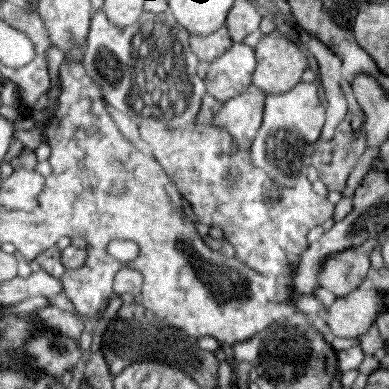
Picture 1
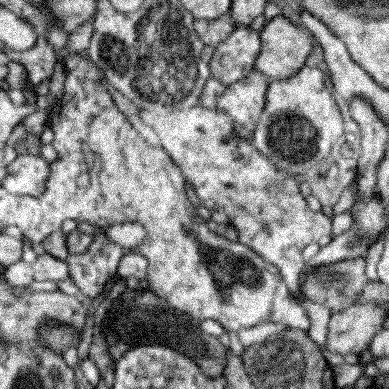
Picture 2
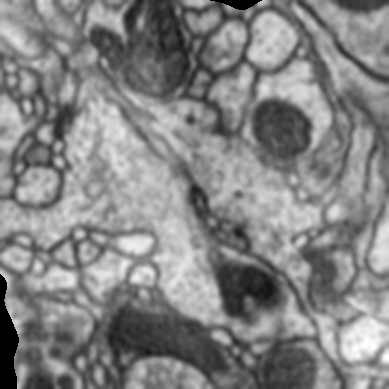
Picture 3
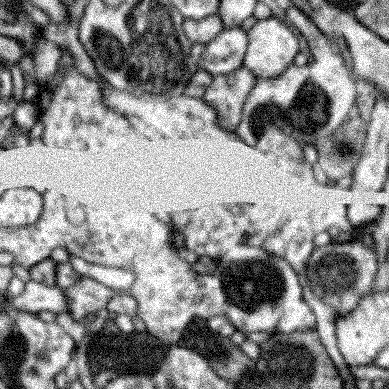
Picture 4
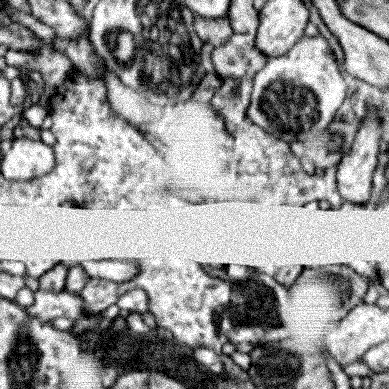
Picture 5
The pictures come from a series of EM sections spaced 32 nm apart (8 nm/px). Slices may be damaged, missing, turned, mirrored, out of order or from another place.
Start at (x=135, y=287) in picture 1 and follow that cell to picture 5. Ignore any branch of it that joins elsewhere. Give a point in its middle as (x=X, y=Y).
(x=135, y=300)

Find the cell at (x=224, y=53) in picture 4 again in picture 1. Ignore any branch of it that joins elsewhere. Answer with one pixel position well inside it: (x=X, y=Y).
(x=230, y=76)

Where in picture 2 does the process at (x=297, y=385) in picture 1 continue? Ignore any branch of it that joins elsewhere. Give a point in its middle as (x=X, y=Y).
(x=289, y=373)

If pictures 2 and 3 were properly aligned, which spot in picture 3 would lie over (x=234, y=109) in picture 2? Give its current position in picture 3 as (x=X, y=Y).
(x=224, y=100)

